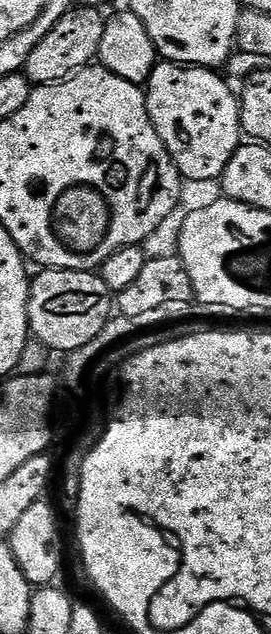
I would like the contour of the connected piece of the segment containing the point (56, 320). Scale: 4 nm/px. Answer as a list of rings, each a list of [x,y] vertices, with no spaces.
[[[46,268],[40,269],[38,271],[39,275],[34,275],[31,278],[31,299],[27,305],[27,321],[29,323],[29,330],[32,335],[38,341],[41,341],[47,345],[52,351],[58,352],[58,350],[63,350],[62,352],[70,352],[73,350],[80,350],[85,344],[89,344],[89,340],[93,340],[99,333],[105,328],[105,324],[111,321],[113,317],[113,292],[105,284],[105,280],[98,273],[89,270],[48,270]]]

